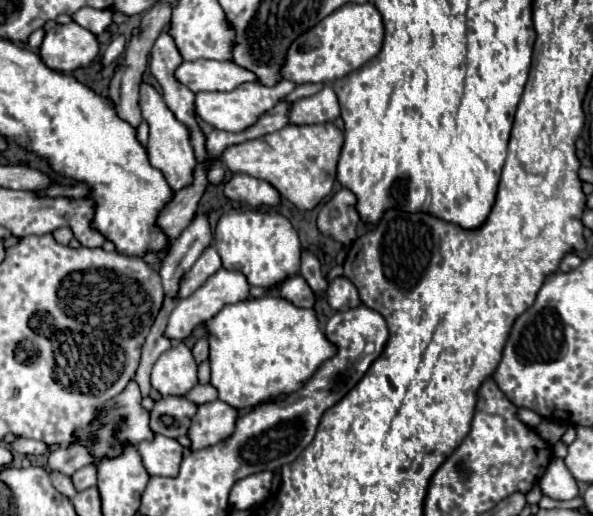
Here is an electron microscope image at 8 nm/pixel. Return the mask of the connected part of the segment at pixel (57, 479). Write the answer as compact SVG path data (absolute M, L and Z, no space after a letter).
M50 472L50 478L52 478L52 484L54 484L54 488L56 488L60 494L64 494L64 496L68 496L68 498L74 498L74 494L76 494L76 488L72 486L72 478L70 478L70 476L66 476L66 474L56 474L56 472Z

